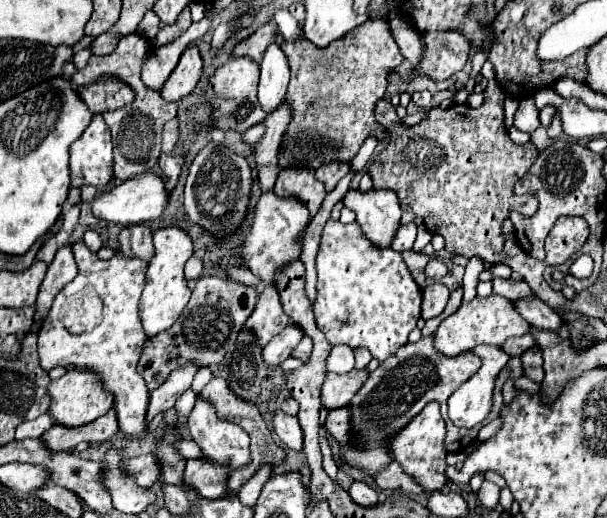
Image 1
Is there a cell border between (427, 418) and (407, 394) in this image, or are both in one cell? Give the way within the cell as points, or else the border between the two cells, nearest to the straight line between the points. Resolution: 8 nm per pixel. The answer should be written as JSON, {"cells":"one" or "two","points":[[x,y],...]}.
{"cells":"two","points":[[406,423],[409,423],[410,419],[414,418],[414,415],[419,414],[429,402],[437,401],[446,426]]}

